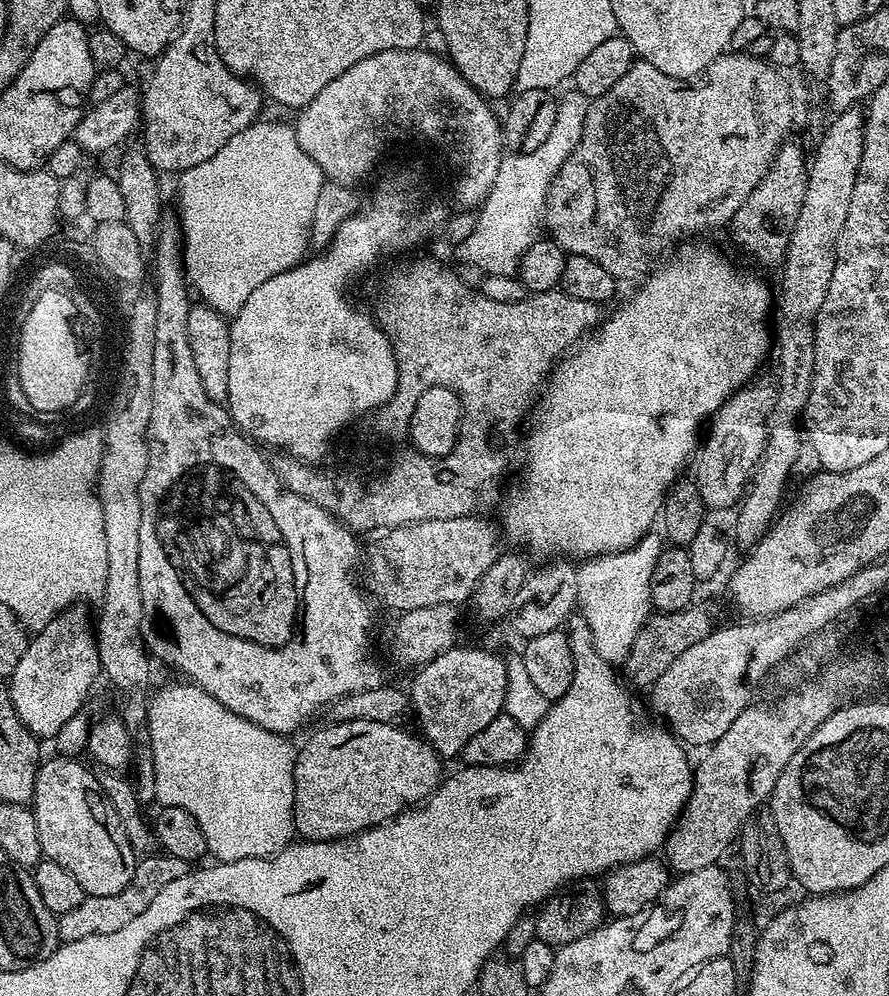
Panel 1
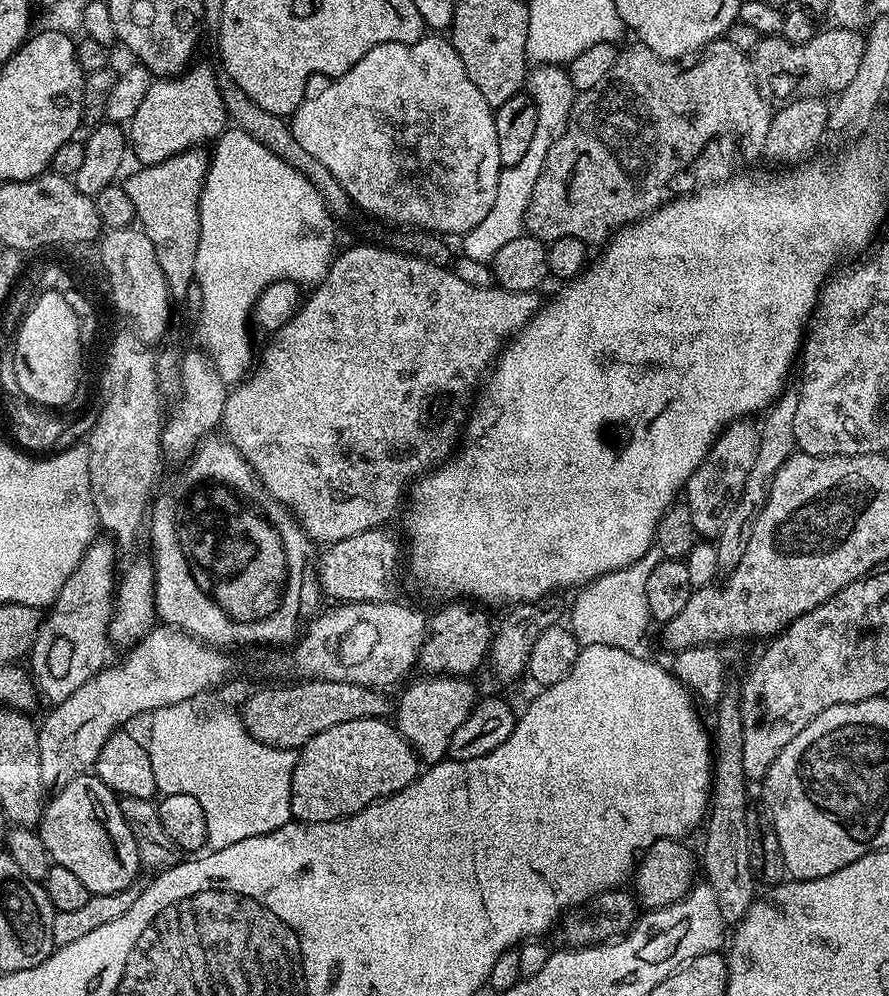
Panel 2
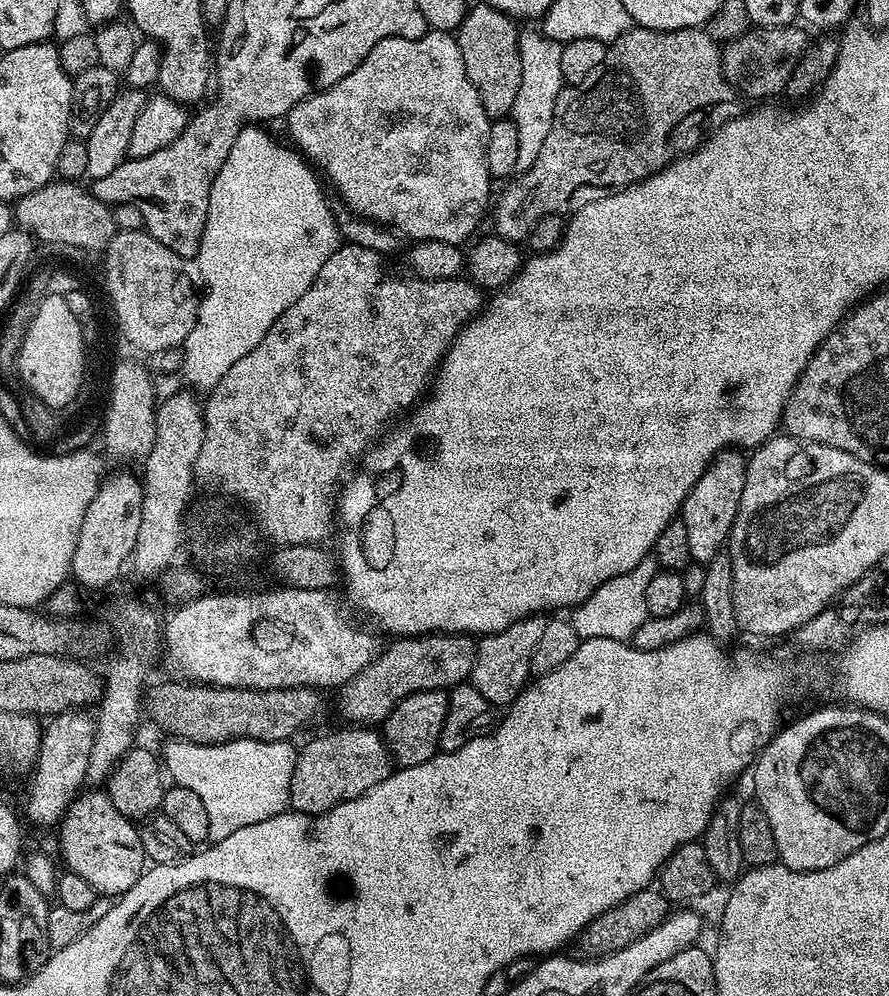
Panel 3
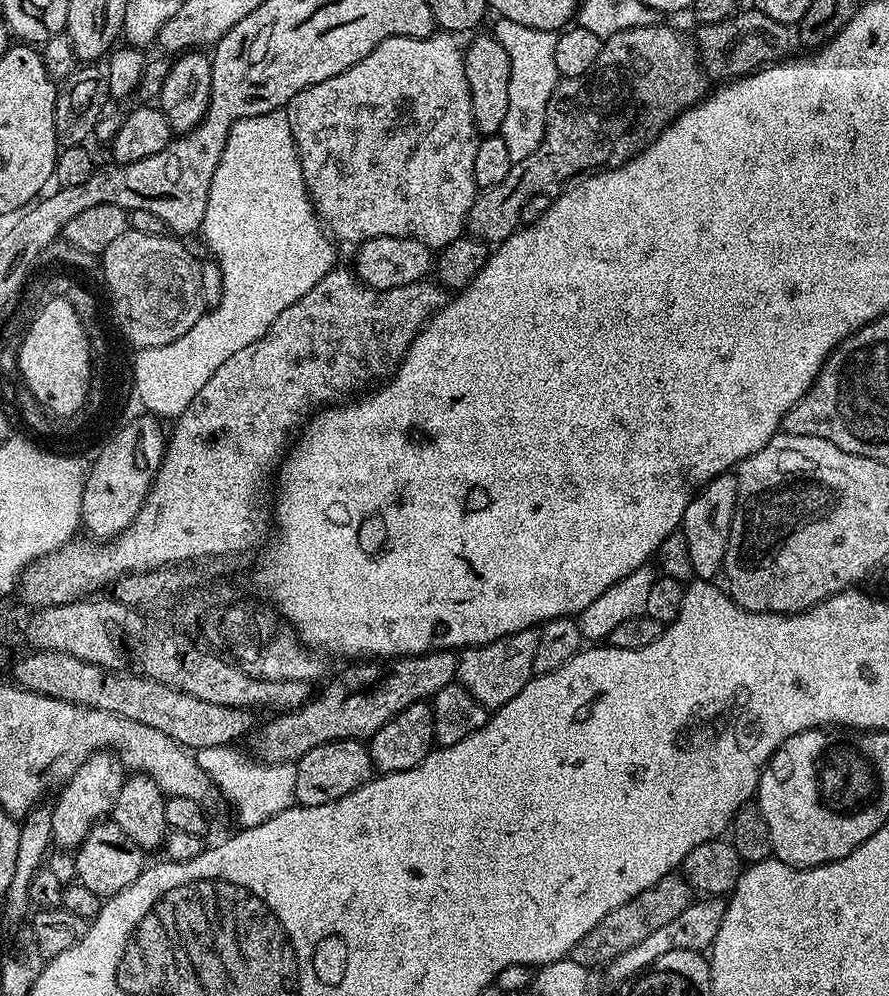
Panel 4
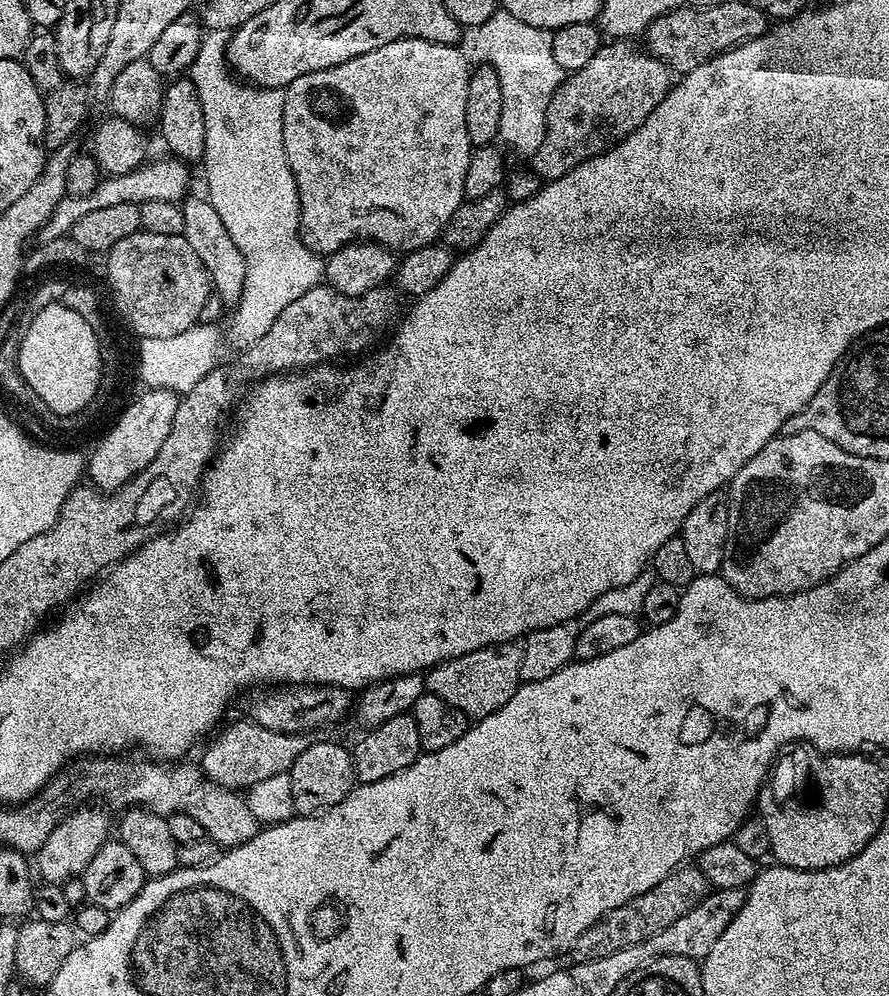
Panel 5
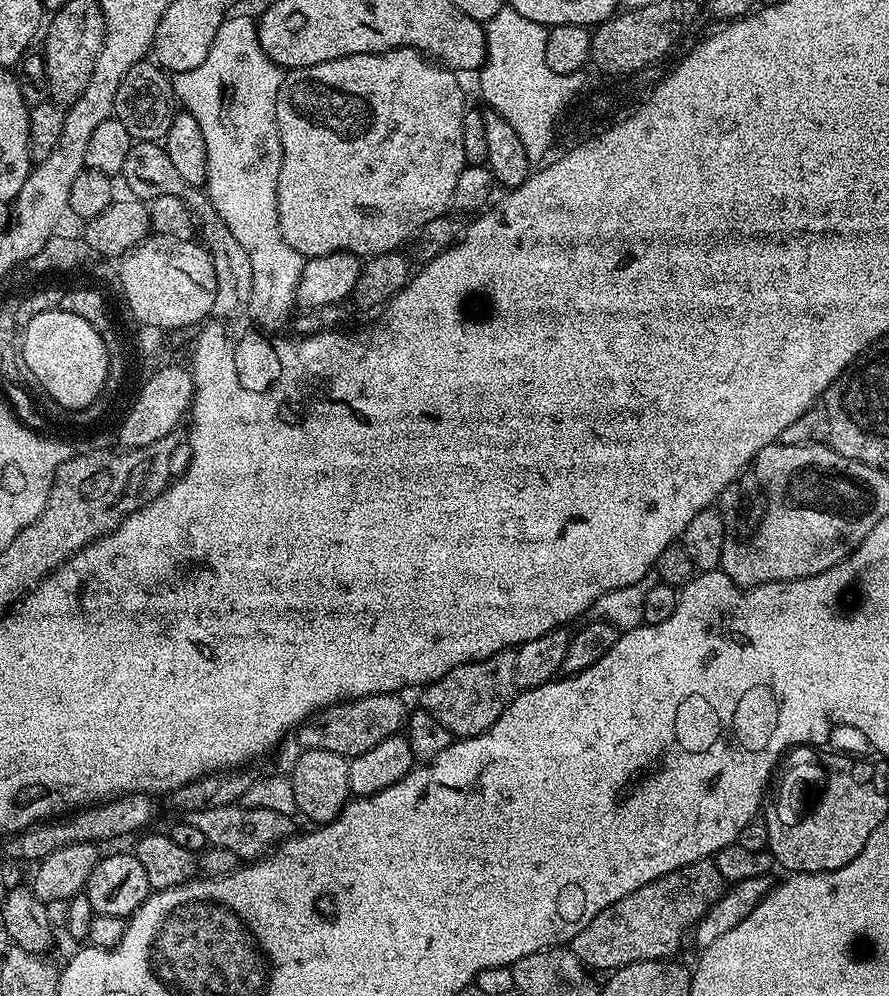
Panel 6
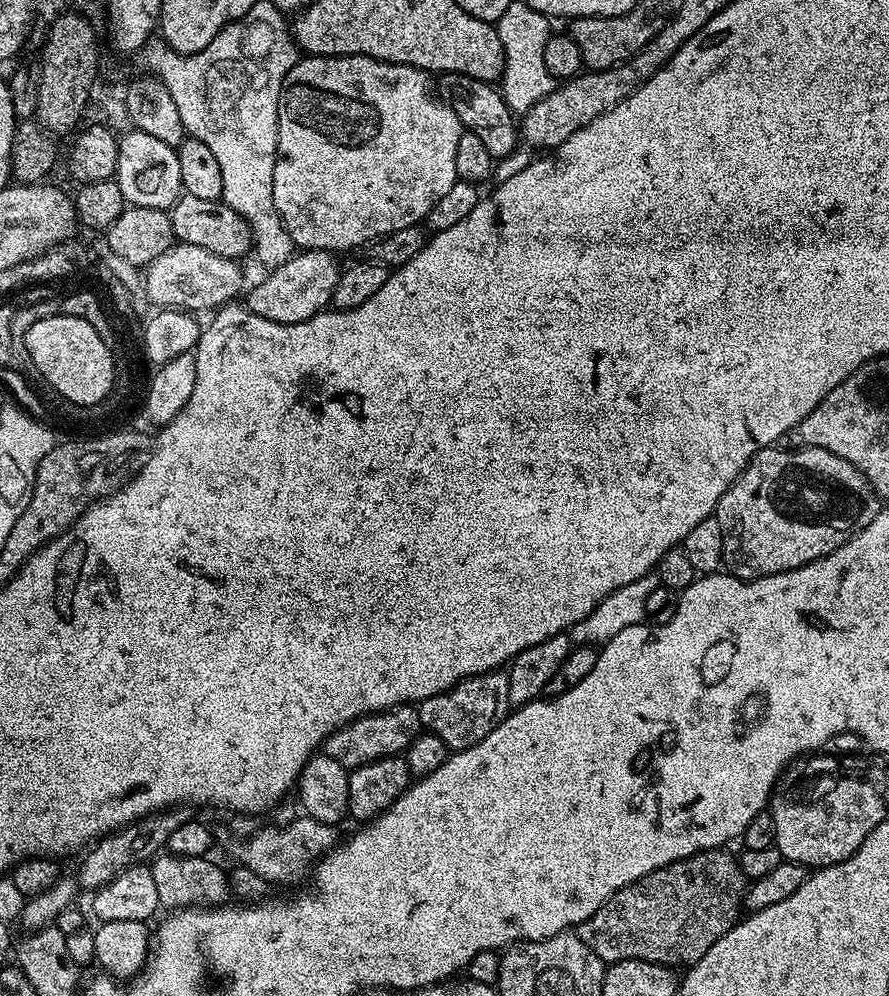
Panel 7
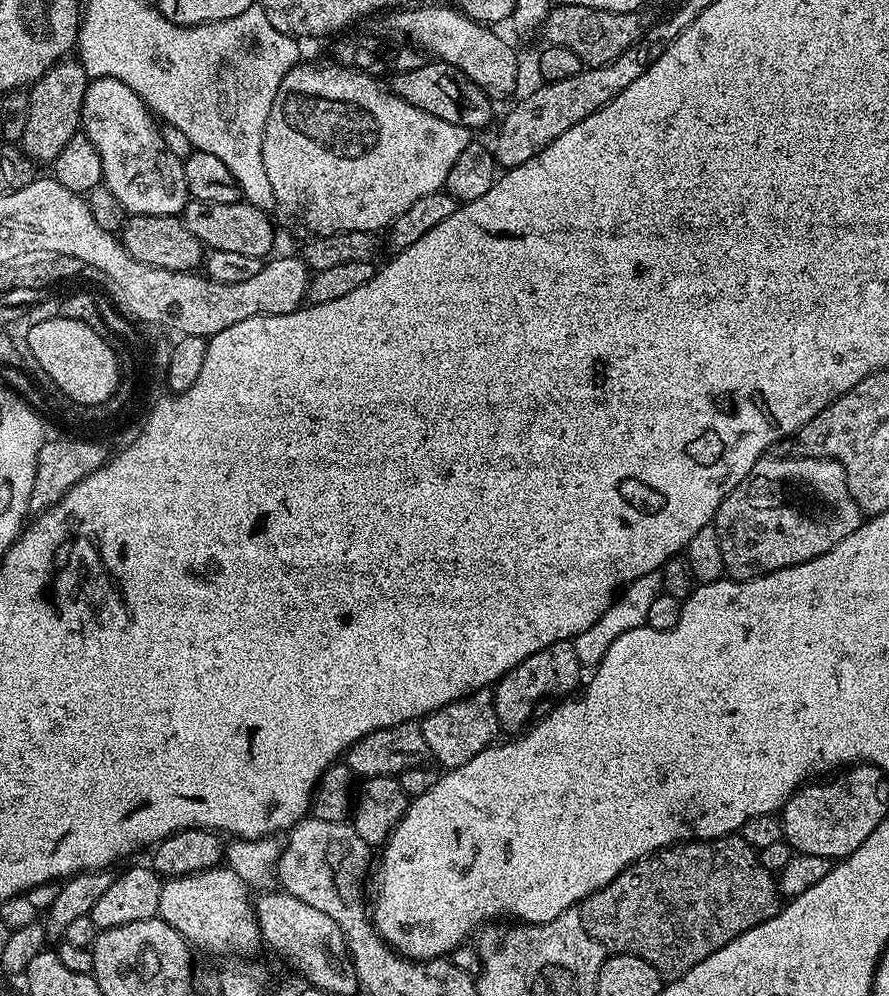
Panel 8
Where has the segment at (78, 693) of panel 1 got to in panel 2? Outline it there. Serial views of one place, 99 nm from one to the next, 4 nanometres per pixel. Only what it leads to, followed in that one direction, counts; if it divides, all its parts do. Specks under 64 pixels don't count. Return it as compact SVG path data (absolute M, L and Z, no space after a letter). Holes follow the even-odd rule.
M97 538L86 551L74 574L62 586L56 600L47 609L46 617L30 644L30 673L37 689L55 706L66 702L70 694L109 663L108 627L112 621L114 597L118 592L116 552L111 539Z

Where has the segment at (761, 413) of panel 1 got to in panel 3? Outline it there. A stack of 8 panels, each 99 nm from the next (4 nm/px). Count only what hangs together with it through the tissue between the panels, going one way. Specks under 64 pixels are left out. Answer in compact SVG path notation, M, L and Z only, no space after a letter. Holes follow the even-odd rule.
M725 450L713 460L684 499L684 507L678 516L686 526L690 554L697 565L707 566L725 551L728 535L732 533L742 502L742 486L746 486L747 469L748 461L743 451Z

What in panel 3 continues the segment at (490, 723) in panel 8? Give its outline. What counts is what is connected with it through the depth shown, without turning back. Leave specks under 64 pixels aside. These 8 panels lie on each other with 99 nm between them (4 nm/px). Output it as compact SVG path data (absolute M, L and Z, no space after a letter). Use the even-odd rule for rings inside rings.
M543 615L527 616L525 620L514 622L506 630L495 632L489 636L479 637L476 645L476 661L470 682L493 706L511 705L513 700L520 697L520 693L528 687L533 675L532 659L538 641L546 630L548 620Z

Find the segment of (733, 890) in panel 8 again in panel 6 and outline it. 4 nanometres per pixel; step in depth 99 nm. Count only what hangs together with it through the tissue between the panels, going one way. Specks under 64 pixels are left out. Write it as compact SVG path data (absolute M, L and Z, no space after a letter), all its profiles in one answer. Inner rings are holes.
M711 860L690 862L638 890L618 898L599 912L570 942L570 950L585 969L597 968L603 974L643 960L667 960L675 957L684 935L691 933L706 910L718 902L726 887L718 866Z

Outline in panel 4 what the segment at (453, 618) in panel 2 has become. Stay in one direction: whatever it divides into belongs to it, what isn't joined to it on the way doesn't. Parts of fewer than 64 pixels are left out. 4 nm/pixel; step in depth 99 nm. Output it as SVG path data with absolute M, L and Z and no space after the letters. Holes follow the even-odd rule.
M452 650L438 652L423 652L417 656L398 656L388 658L381 662L372 658L367 662L352 662L348 669L337 680L332 680L301 708L295 708L292 712L281 712L273 715L266 724L255 729L251 737L252 744L256 747L255 755L265 764L295 764L306 753L314 750L314 746L322 746L326 742L335 740L359 740L367 741L390 718L394 718L406 706L431 701L442 686L453 683L456 680L457 653Z

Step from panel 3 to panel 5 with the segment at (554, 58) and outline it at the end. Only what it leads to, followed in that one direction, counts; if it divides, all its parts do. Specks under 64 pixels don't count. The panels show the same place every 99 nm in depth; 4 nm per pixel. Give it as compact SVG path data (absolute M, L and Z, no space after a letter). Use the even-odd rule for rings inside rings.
M498 10L486 18L477 28L471 29L472 44L481 56L483 63L498 74L498 86L502 92L502 122L500 123L501 141L505 140L524 158L530 158L542 146L546 134L546 110L550 98L566 79L566 74L554 62L552 32L547 28L530 26L514 14Z

